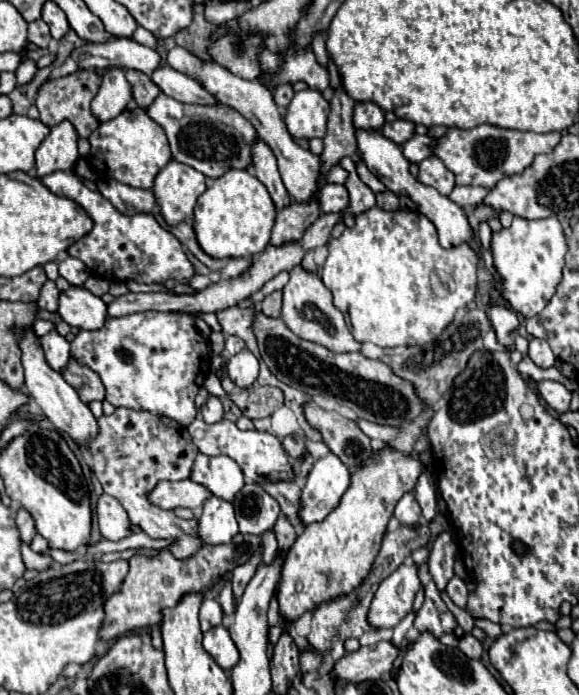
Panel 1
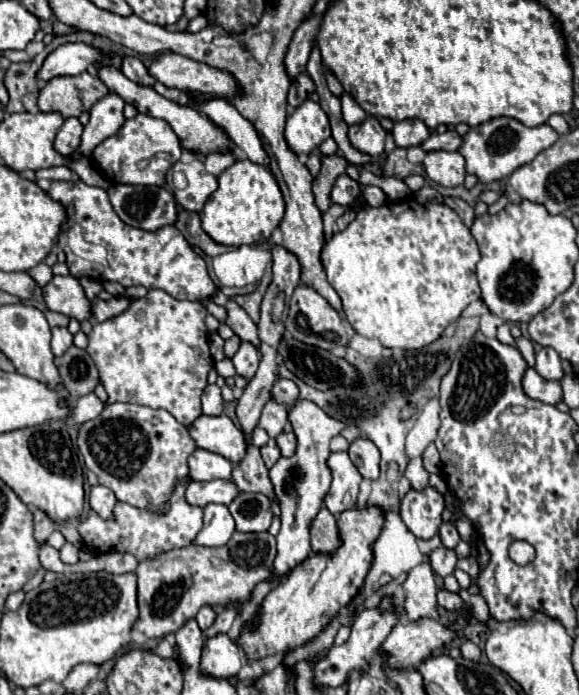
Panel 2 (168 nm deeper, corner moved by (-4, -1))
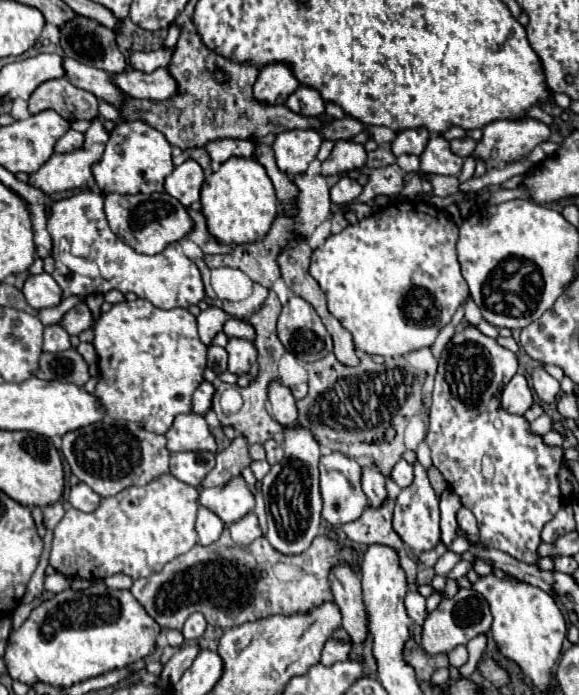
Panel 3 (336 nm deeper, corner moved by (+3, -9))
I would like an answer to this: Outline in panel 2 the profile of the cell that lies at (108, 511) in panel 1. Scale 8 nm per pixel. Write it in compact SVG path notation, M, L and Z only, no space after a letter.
M91 486L89 492L89 506L103 518L111 518L113 516L113 506L115 506L117 498L115 494L107 488L107 486Z

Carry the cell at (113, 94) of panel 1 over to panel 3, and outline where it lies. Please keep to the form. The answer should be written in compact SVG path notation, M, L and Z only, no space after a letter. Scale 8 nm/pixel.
M98 116L92 120L90 124L92 128L92 140L84 142L82 148L78 150L72 150L72 152L66 152L66 154L52 154L52 158L34 174L30 174L30 184L44 190L46 194L52 194L52 192L64 192L64 190L74 190L74 188L92 188L96 182L92 180L92 164L96 160L100 160L104 148L106 148L106 142L110 138L110 132L104 128L104 120Z

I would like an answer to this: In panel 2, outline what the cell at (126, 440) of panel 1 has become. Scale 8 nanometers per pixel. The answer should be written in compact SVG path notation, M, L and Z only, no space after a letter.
M107 404L103 412L79 426L77 446L85 466L97 474L99 484L111 488L117 500L165 510L173 484L189 476L187 458L197 448L187 428L167 410L153 410L137 404Z

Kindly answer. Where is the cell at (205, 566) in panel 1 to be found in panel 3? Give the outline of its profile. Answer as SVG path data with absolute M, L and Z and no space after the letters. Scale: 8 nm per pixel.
M224 530L224 536L212 548L196 544L158 574L134 580L130 592L162 630L182 630L186 618L194 612L200 612L208 624L228 630L274 614L306 612L324 600L334 600L328 592L328 568L336 556L348 556L354 562L356 552L318 536L300 556L284 556L264 536L250 546L238 546Z

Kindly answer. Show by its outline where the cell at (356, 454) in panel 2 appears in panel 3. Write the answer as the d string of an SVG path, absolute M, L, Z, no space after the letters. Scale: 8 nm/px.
M362 468L362 490L368 496L372 506L376 506L376 504L380 504L380 500L384 500L384 496L386 496L384 482L386 482L386 478L380 472L376 472L372 468Z

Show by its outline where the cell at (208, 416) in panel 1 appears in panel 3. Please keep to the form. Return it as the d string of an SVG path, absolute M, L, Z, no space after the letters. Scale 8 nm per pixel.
M202 382L200 388L194 392L194 398L192 398L192 412L194 414L200 414L200 416L206 416L210 406L212 406L212 396L214 396L214 386L210 382Z

